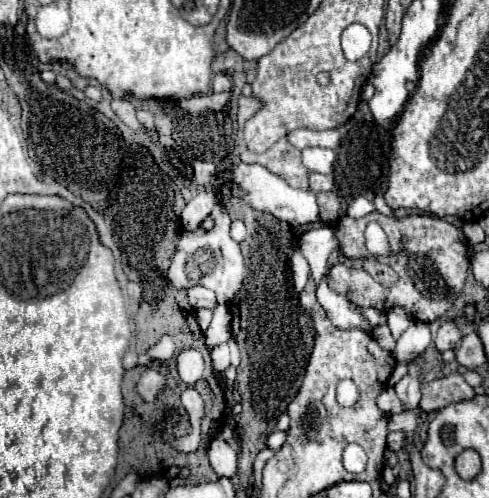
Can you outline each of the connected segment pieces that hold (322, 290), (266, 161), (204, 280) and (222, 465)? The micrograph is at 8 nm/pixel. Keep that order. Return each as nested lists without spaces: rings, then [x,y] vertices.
[[[328,272],[320,280],[316,296],[318,296],[318,302],[322,304],[322,308],[326,310],[330,322],[336,328],[340,328],[340,330],[352,330],[354,328],[354,330],[364,330],[364,332],[372,330],[370,322],[362,316],[358,306],[346,294],[330,290],[330,286],[328,286]]]
[[[276,142],[264,154],[252,154],[244,150],[242,158],[246,162],[258,162],[266,166],[270,172],[282,176],[294,188],[300,188],[300,190],[308,188],[308,170],[302,166],[300,152],[288,142]]]
[[[214,208],[212,218],[216,222],[214,230],[204,232],[204,234],[194,234],[194,232],[184,232],[178,250],[172,258],[170,270],[168,270],[168,280],[176,288],[192,288],[194,284],[202,284],[210,290],[214,290],[216,298],[220,304],[228,304],[234,294],[240,290],[244,278],[246,278],[246,266],[244,258],[240,252],[240,246],[230,238],[230,216],[222,208]]]
[[[214,438],[208,448],[210,466],[218,474],[218,478],[232,478],[236,474],[236,450],[222,438]]]

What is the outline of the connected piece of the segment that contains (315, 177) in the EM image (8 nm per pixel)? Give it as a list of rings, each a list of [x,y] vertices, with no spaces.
[[[312,172],[309,174],[309,186],[315,192],[327,192],[335,188],[335,183],[334,181],[325,181],[323,175]]]

